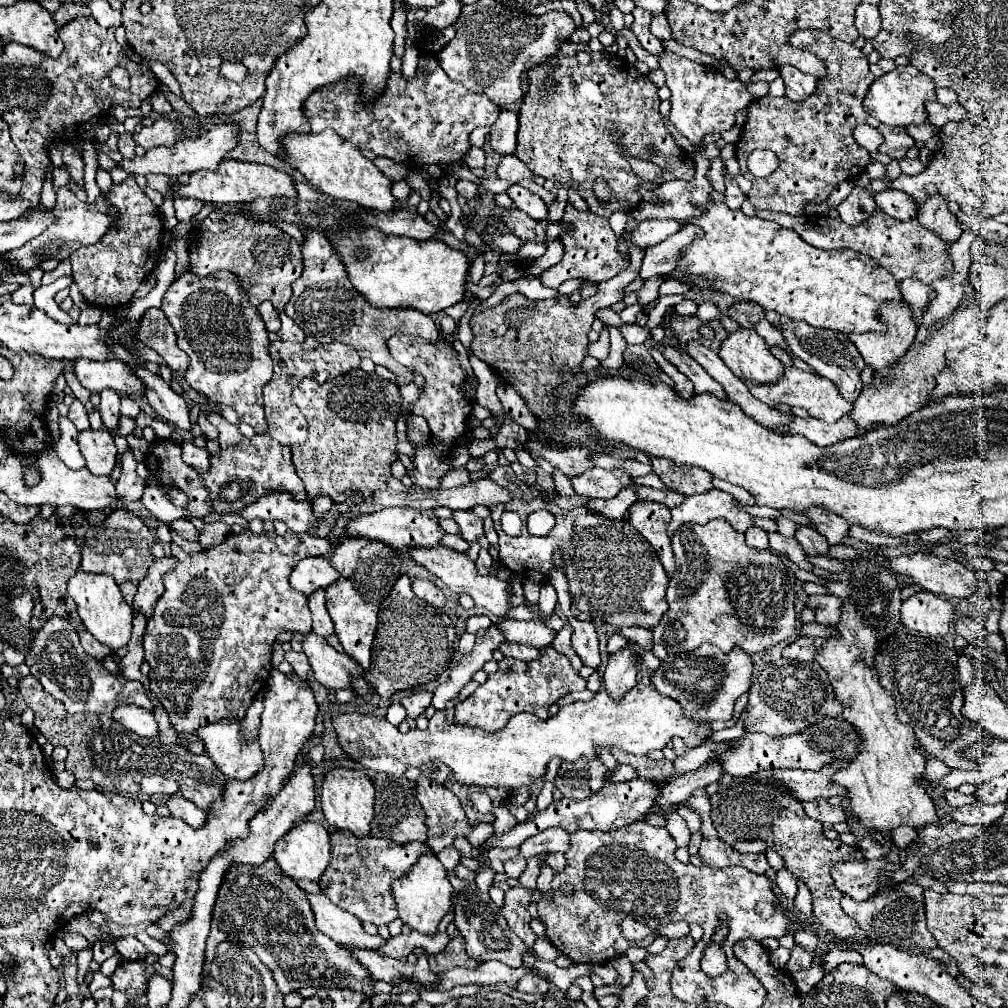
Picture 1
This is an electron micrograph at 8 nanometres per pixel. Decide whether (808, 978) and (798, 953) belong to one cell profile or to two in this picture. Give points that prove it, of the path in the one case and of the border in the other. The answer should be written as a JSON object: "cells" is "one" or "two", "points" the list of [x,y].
{"cells":"two","points":[[792,975],[793,973],[807,970],[809,967],[811,967],[813,961],[815,961],[817,957]]}

